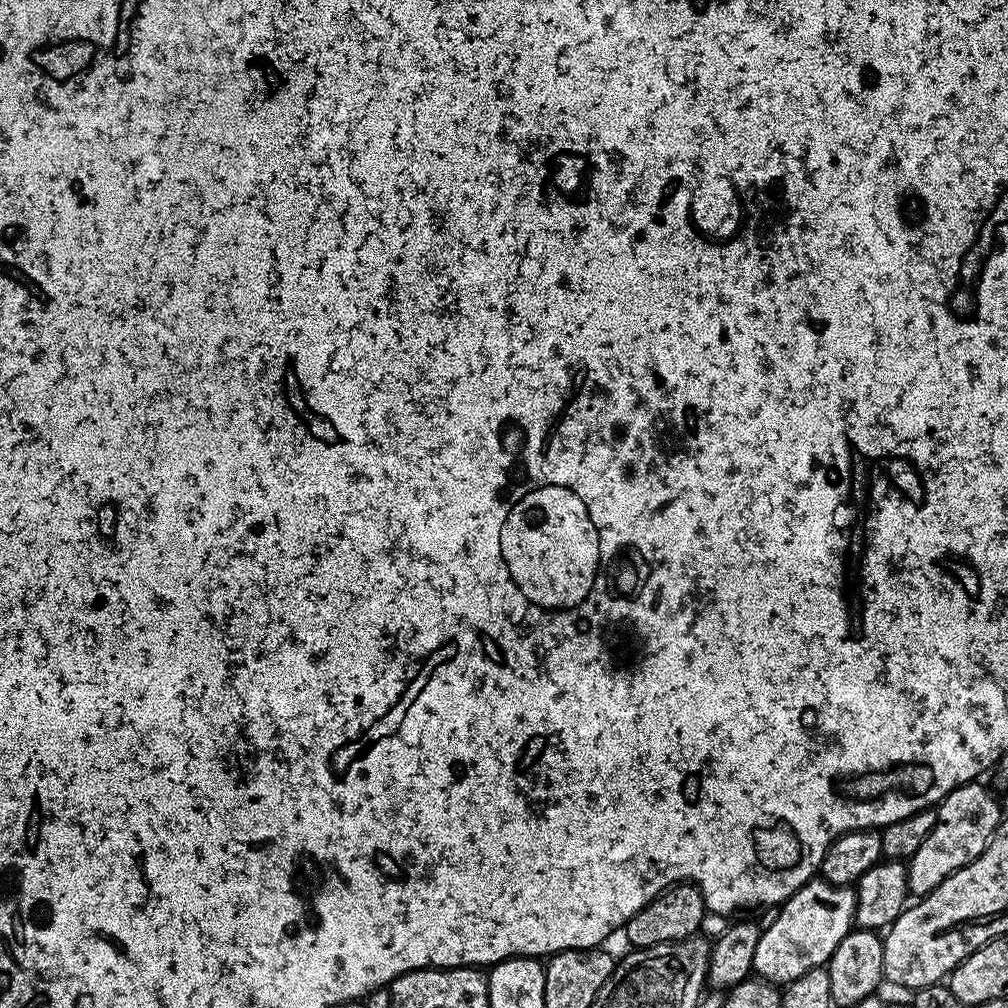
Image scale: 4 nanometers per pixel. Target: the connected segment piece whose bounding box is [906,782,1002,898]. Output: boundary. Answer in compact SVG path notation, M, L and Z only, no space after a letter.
M973 782L963 784L953 790L944 800L940 801L935 809L936 821L934 830L926 834L926 842L914 850L914 854L907 857L906 867L908 870L908 891L913 897L923 898L929 896L943 880L950 874L962 870L970 862L974 862L988 848L989 842L996 834L996 828L1002 819L1000 804L996 801L996 796L988 788L983 788L983 783Z

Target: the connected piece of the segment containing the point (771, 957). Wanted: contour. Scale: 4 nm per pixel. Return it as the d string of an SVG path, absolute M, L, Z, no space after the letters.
M813 878L779 905L776 914L776 921L760 933L752 971L761 980L786 986L810 970L825 967L842 938L853 931L856 893L851 887L839 888L822 878Z

